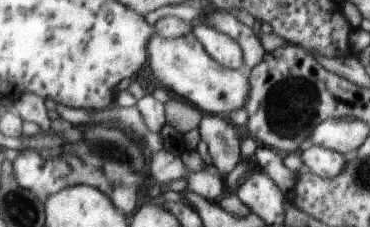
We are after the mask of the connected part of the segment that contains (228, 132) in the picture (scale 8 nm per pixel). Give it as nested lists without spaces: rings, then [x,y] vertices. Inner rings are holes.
[[[205,114],[200,126],[203,142],[208,144],[213,164],[222,177],[231,174],[243,158],[243,144],[237,126],[227,116]]]

